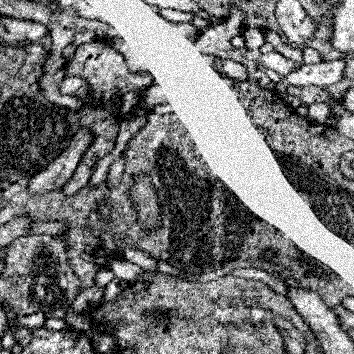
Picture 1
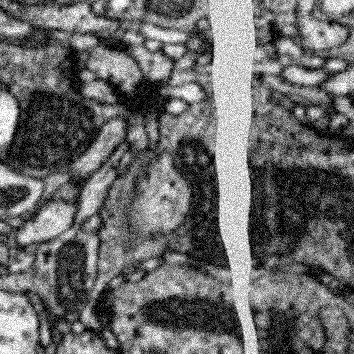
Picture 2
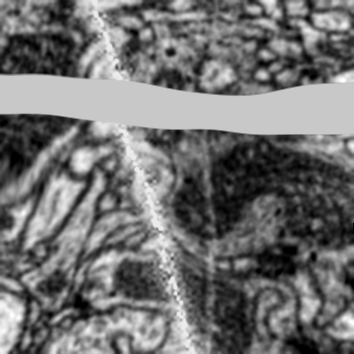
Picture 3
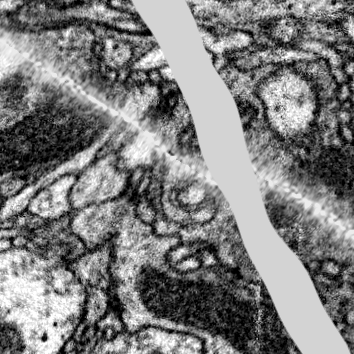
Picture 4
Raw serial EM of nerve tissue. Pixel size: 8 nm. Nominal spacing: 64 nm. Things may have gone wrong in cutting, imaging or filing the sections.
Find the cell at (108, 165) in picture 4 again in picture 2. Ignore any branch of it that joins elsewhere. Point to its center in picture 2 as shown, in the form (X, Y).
(57, 216)

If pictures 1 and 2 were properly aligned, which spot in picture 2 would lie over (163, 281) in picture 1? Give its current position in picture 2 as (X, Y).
(184, 274)

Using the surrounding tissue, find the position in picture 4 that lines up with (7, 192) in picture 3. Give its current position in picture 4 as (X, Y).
(46, 173)

